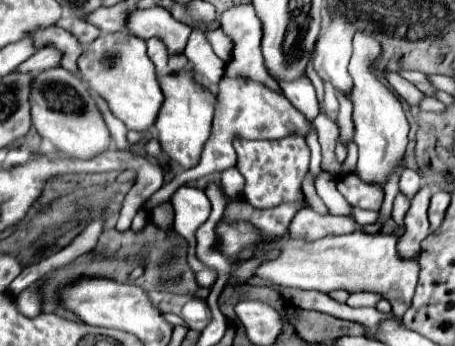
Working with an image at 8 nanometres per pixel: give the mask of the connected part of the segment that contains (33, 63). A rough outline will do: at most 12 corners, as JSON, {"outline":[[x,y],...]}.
{"outline":[[42,48],[16,68],[16,72],[40,72],[58,66],[60,52]]}

